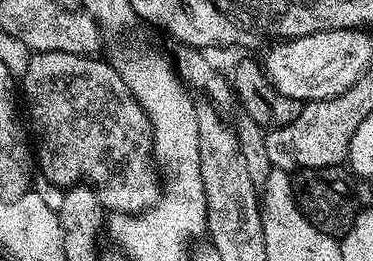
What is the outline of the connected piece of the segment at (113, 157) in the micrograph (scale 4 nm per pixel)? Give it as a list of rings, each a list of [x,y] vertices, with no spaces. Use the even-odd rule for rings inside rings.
[[[33,52],[27,58],[20,91],[25,112],[26,109],[30,112],[28,125],[36,142],[36,169],[58,191],[79,183],[89,185],[96,191],[103,210],[110,213],[144,213],[158,202],[164,192],[163,182],[156,176],[152,123],[124,83],[121,72],[98,59],[92,55],[72,55],[71,52]]]

